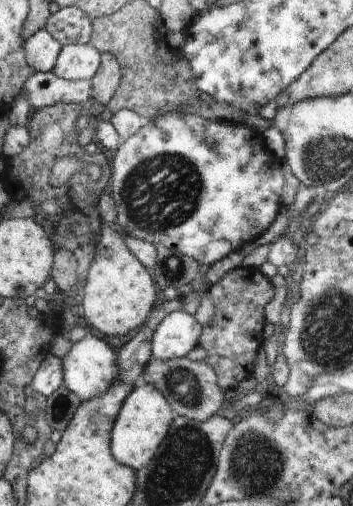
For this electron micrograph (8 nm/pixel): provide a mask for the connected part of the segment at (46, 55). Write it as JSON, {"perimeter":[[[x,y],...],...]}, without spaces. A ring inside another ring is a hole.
{"perimeter":[[[43,28],[29,37],[25,42],[29,66],[34,71],[52,72],[62,45]]]}

